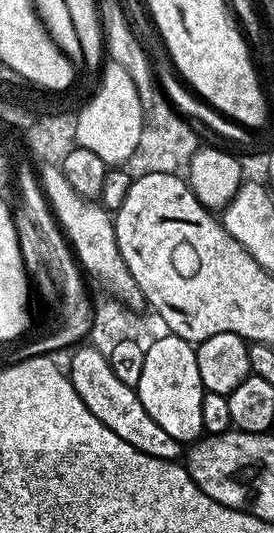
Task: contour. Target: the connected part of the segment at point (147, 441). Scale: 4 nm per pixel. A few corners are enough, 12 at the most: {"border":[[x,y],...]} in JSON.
{"border":[[91,345],[71,352],[86,409],[126,445],[179,460],[182,445]]}

